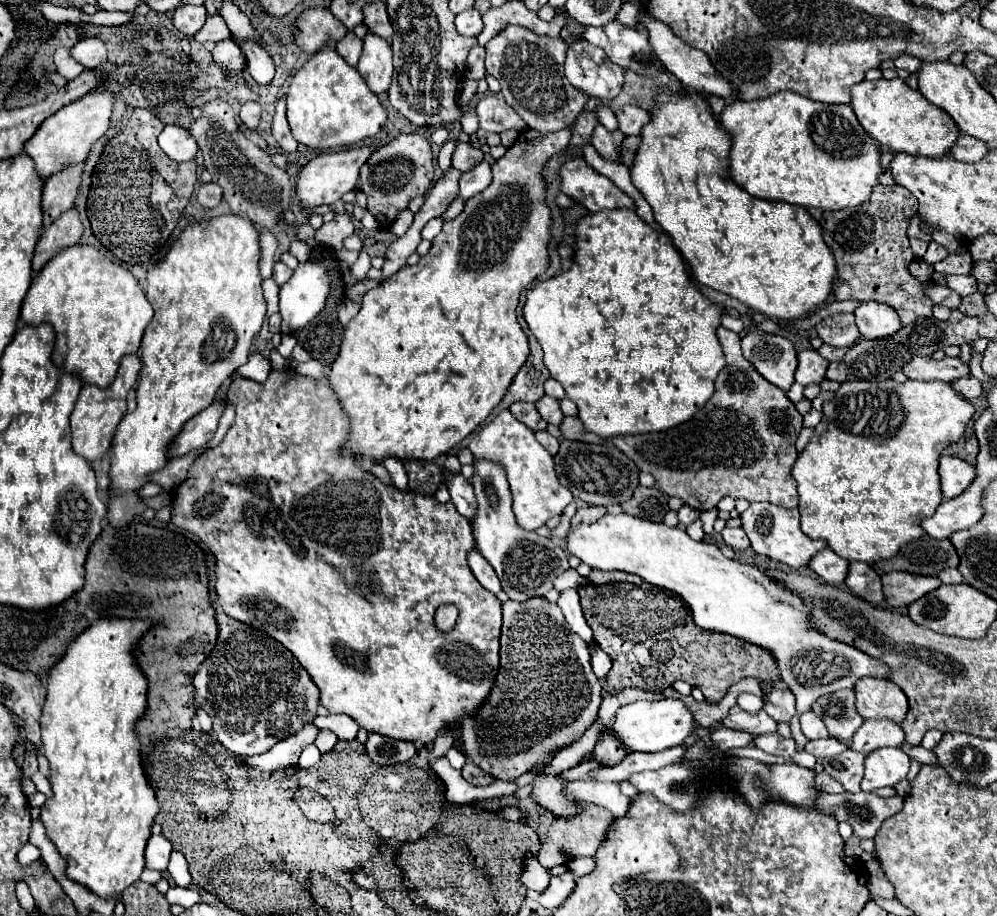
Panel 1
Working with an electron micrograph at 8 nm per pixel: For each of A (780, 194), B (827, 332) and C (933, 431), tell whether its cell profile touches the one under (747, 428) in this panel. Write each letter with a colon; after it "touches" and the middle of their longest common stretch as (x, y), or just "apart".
A: apart
B: apart
C: touches (795, 480)

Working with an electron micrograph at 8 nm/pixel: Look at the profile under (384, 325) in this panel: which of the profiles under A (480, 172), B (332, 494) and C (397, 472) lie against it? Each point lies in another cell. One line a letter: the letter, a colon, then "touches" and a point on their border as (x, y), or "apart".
A: touches (485, 188)
B: touches (349, 421)
C: touches (393, 457)

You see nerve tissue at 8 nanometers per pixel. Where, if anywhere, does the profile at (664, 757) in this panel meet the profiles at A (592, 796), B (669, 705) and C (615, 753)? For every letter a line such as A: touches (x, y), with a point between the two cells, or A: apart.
A: touches (603, 781)
B: touches (656, 751)
C: touches (615, 764)

